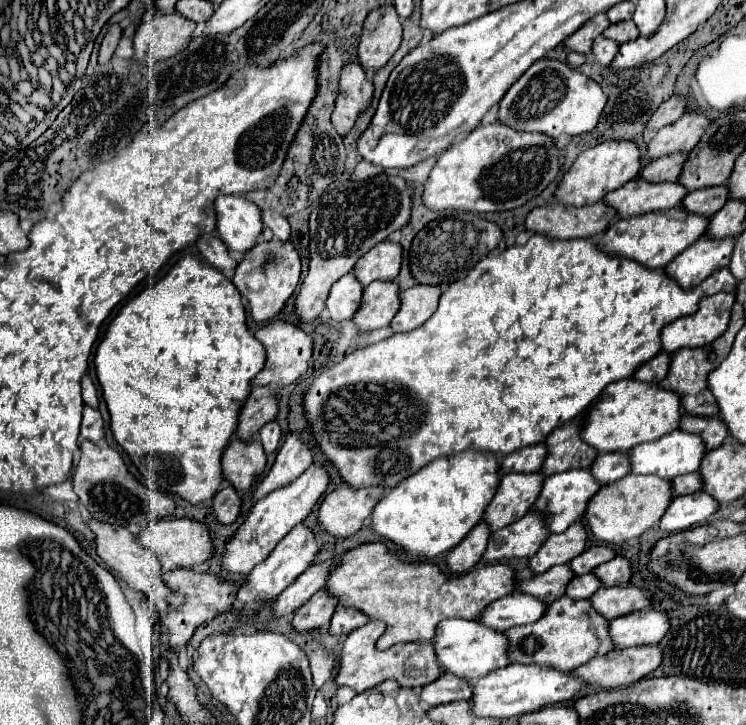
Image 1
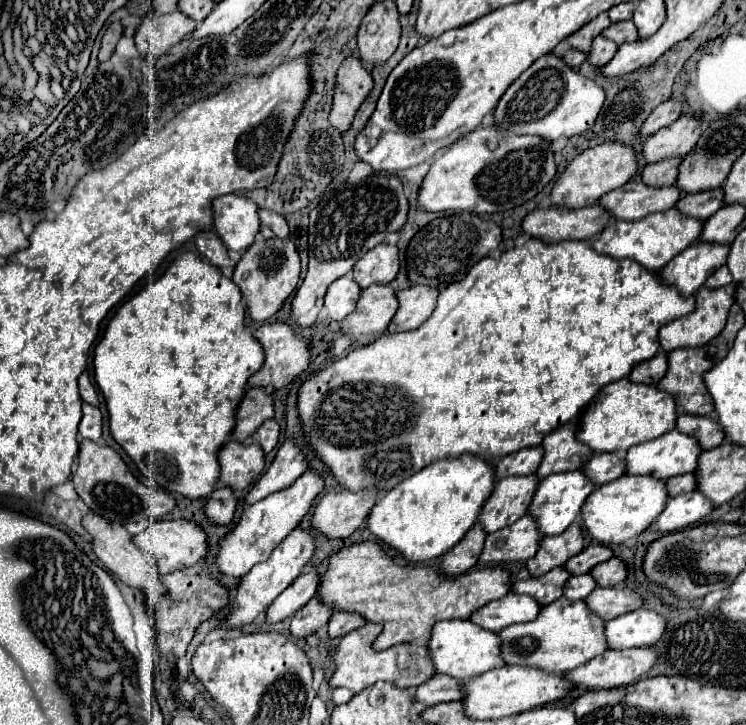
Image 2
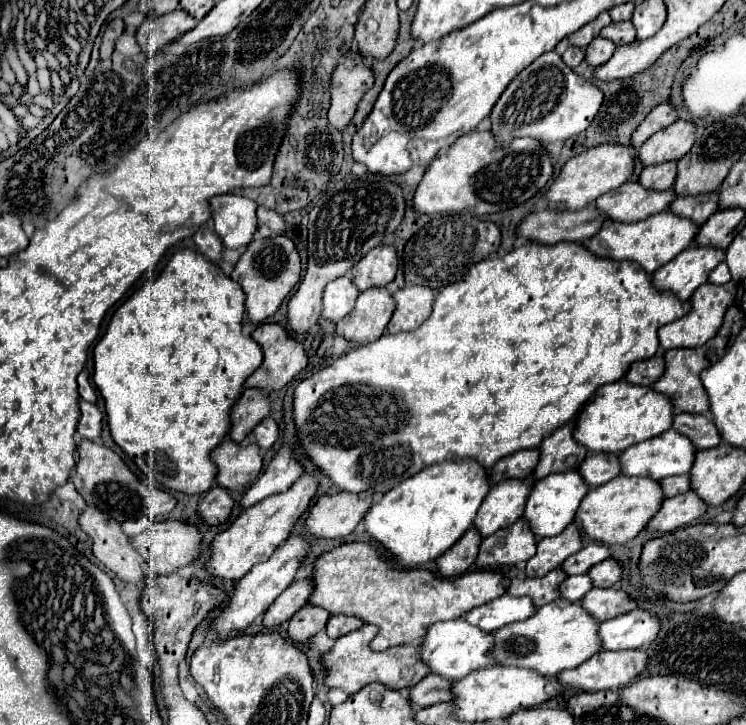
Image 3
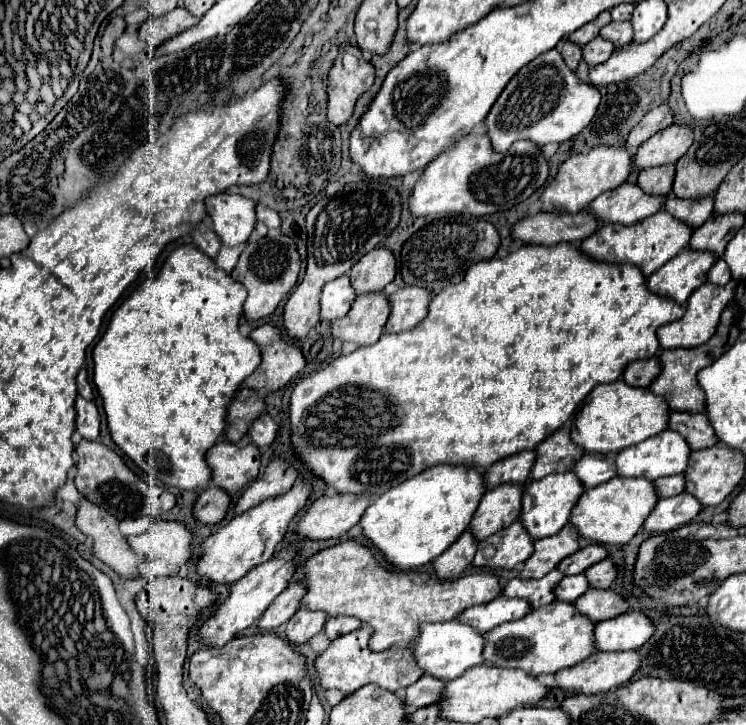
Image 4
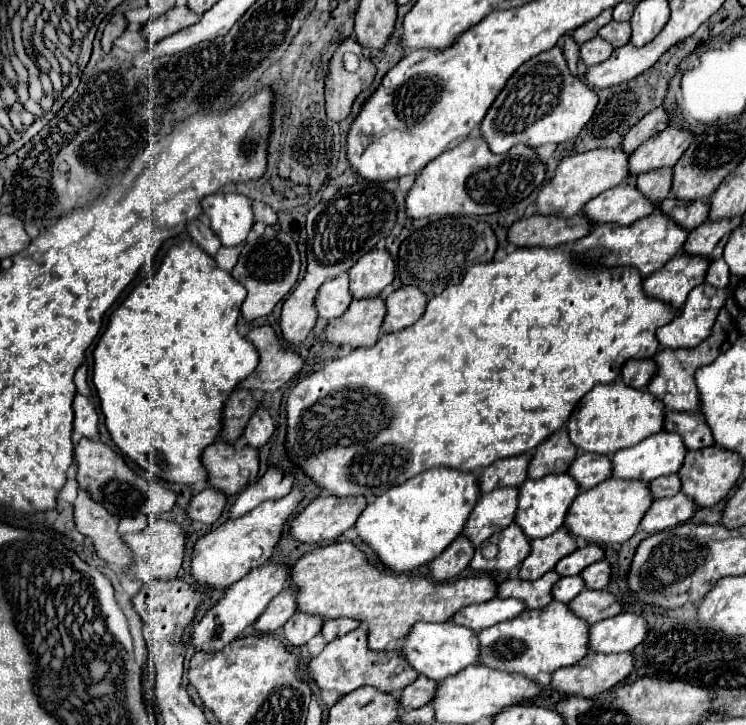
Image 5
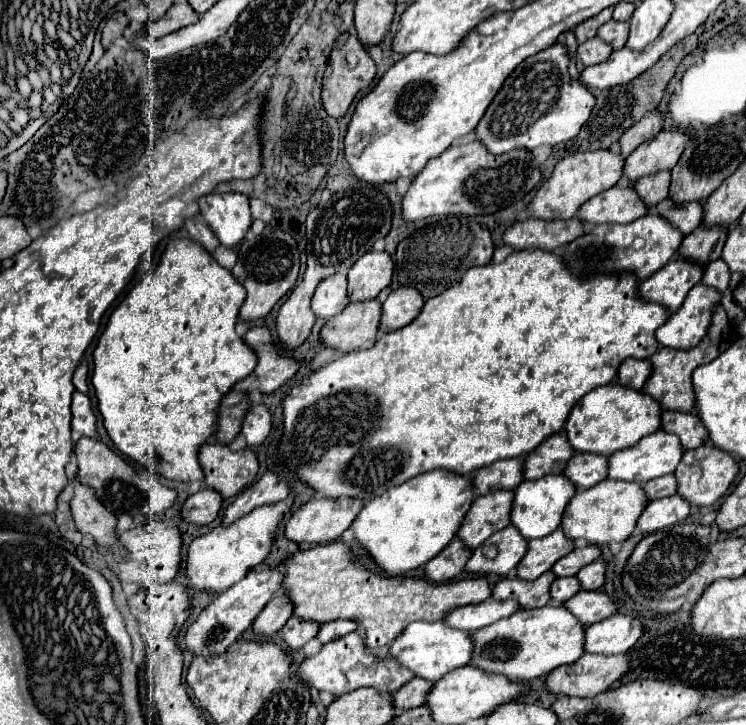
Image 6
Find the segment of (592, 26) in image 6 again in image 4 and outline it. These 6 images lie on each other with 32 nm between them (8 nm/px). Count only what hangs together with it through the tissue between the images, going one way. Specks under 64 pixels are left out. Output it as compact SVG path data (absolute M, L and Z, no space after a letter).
M606 10L606 12L602 12L602 14L600 14L596 20L588 22L588 24L584 24L582 28L578 28L576 32L572 32L568 38L570 38L574 44L578 44L578 46L584 46L584 44L588 44L592 38L596 38L596 36L598 36L600 28L608 24L608 22L606 22L606 18L608 18L608 22L612 20L608 10Z

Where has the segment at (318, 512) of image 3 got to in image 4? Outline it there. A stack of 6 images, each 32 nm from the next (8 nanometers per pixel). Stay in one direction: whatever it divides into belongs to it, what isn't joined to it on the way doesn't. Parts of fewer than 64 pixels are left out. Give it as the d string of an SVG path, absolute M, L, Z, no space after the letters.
M324 494L314 500L304 516L296 522L296 534L302 540L340 538L358 524L368 504L370 500L364 494Z

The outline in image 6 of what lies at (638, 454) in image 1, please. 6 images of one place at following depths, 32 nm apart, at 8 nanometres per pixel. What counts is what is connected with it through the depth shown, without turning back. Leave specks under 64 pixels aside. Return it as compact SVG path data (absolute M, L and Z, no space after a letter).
M658 430L654 434L648 434L640 442L636 442L630 448L618 450L608 458L608 478L612 480L626 480L626 482L638 482L644 484L646 480L672 474L682 458L682 446L676 434L668 434L664 430Z

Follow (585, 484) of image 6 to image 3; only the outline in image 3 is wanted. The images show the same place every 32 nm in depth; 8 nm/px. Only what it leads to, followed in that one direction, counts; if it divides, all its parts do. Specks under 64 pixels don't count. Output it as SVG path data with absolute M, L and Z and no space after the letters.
M590 454L576 470L588 486L600 486L620 474L618 454Z

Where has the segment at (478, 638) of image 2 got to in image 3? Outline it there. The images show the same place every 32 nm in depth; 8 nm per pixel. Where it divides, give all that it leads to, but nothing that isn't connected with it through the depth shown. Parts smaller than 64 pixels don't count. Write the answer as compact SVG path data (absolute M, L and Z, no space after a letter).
M458 618L458 620L448 620L448 622L436 622L426 628L422 644L420 644L420 658L432 674L444 676L446 680L458 680L476 668L492 666L494 664L492 658L486 656L490 648L492 648L490 634Z

